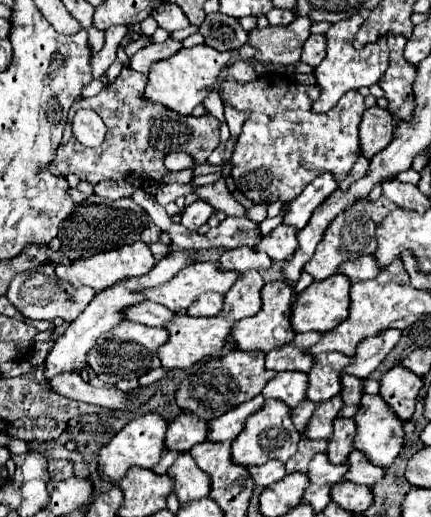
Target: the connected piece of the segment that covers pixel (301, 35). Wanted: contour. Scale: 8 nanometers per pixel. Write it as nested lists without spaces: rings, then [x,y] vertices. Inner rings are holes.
[[[298,16],[288,26],[268,26],[264,30],[252,30],[248,44],[258,48],[256,60],[272,62],[278,66],[278,72],[284,72],[288,64],[296,64],[302,54],[302,44],[310,36],[312,20],[306,16]]]

